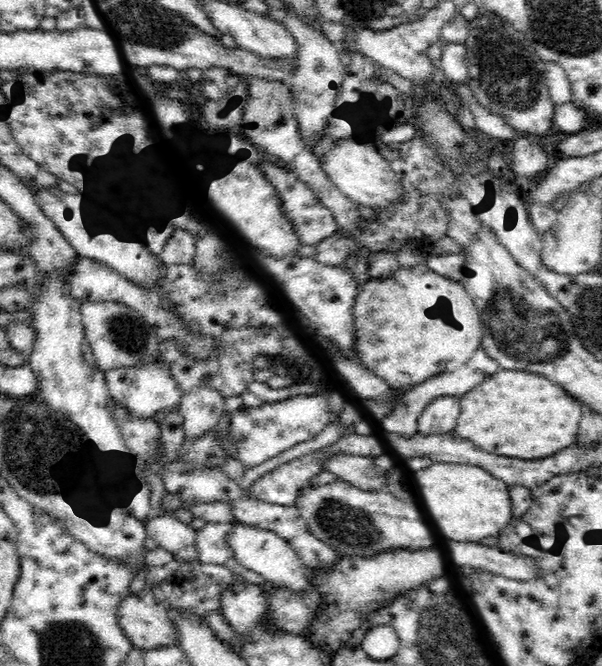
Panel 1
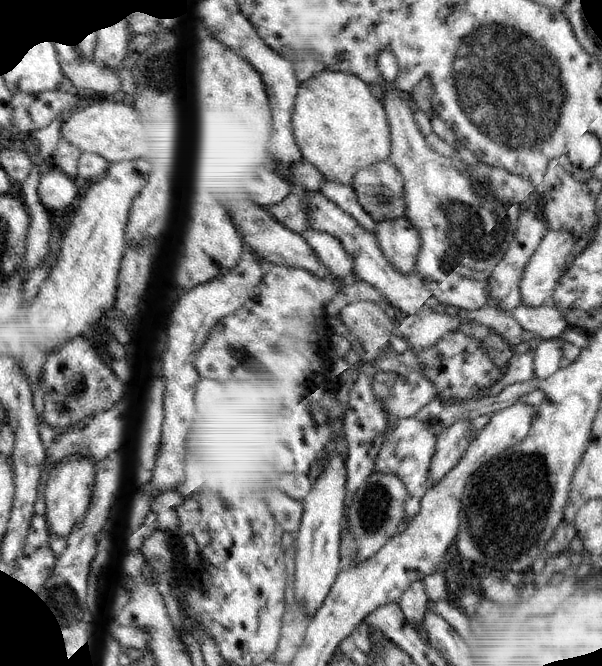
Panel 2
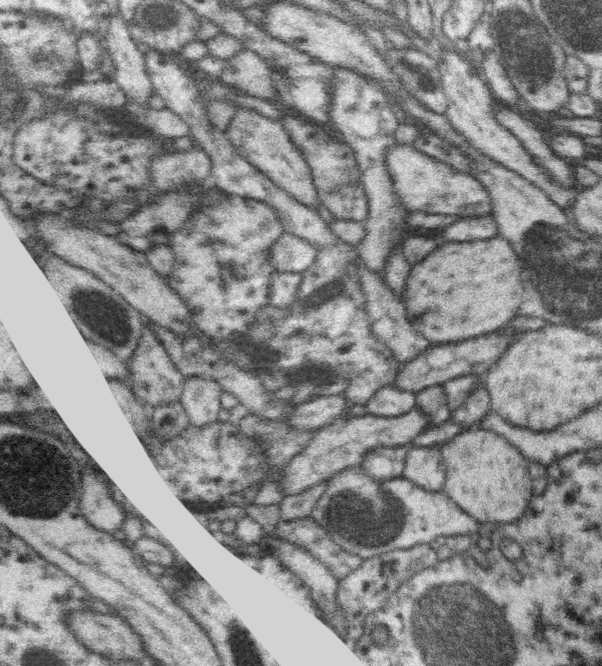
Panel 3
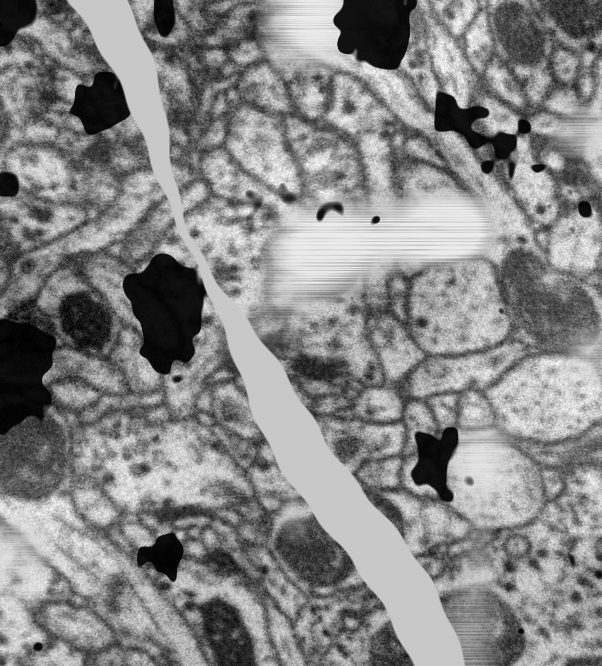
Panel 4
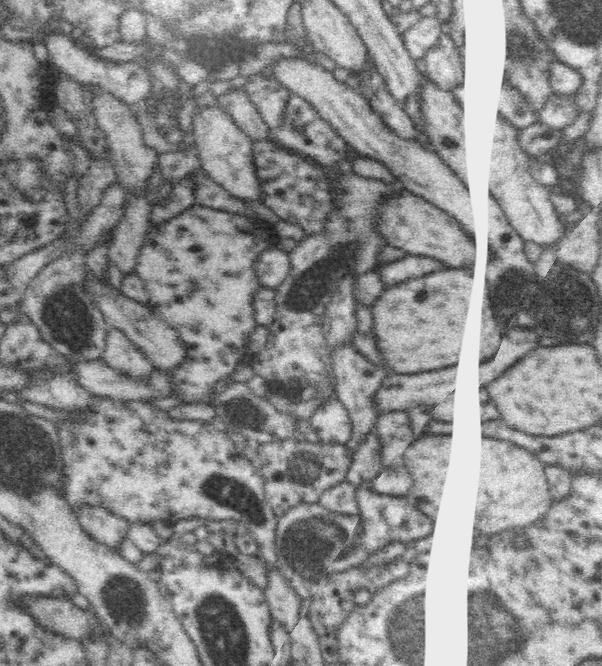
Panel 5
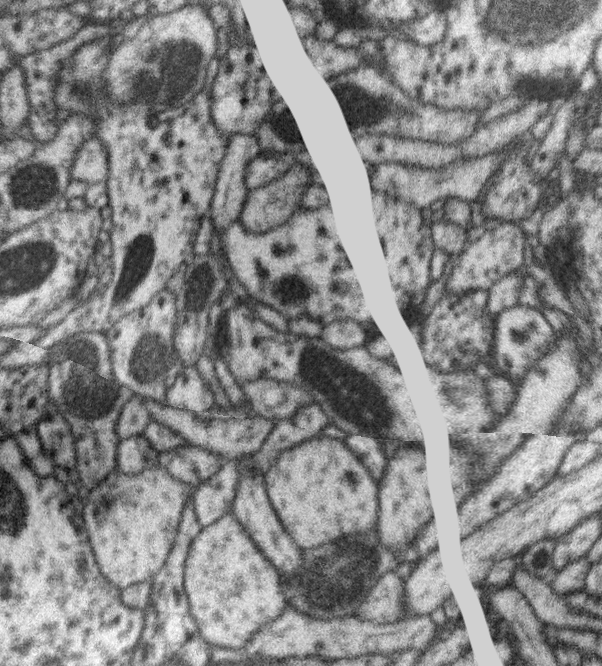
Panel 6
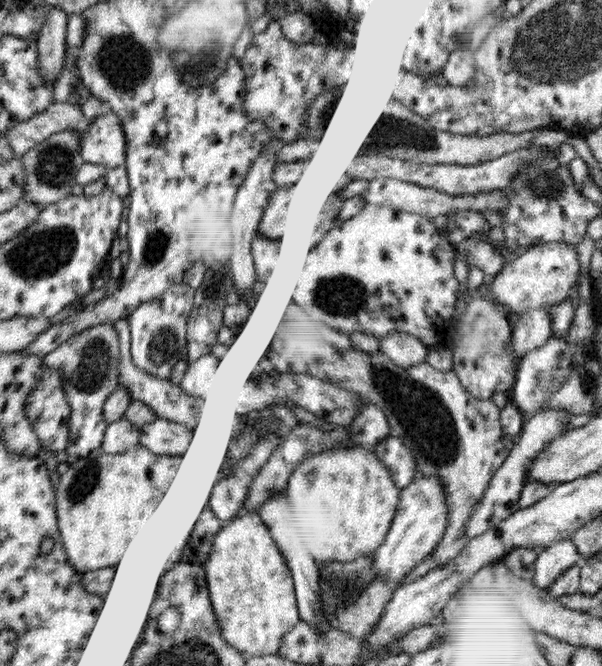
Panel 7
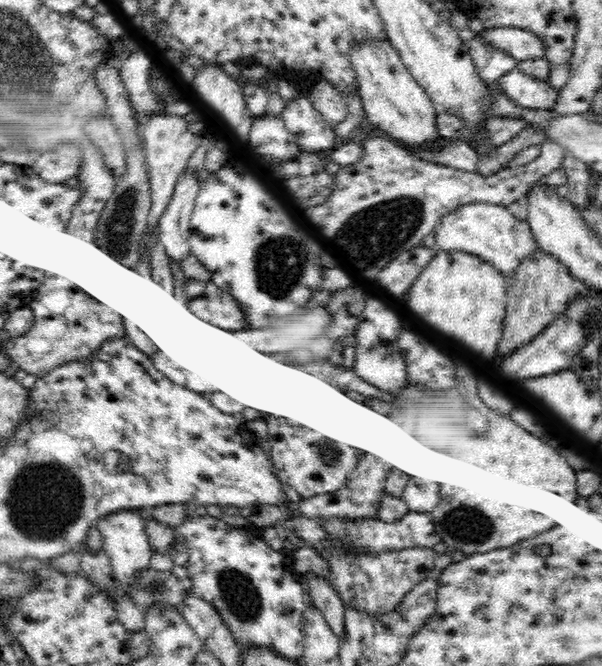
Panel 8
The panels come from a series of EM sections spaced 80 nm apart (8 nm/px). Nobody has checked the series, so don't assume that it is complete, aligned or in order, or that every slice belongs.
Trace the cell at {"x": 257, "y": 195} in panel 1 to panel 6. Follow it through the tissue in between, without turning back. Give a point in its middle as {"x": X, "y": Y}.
{"x": 477, "y": 267}

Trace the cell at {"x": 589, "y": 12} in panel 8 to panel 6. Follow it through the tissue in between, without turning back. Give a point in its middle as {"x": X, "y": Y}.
{"x": 551, "y": 610}

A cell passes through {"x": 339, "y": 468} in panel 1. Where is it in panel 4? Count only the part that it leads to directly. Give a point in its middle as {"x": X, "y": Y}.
{"x": 385, "y": 474}

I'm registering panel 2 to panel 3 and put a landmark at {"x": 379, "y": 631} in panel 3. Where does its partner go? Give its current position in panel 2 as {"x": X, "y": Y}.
{"x": 582, "y": 152}

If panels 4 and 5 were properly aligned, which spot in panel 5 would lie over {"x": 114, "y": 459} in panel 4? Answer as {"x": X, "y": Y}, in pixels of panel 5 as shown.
{"x": 114, "y": 463}

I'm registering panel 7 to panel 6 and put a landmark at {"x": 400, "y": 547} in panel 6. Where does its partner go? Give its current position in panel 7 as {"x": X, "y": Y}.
{"x": 401, "y": 560}

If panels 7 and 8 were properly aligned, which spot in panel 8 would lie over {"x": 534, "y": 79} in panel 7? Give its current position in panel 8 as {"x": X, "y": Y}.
{"x": 53, "y": 96}

